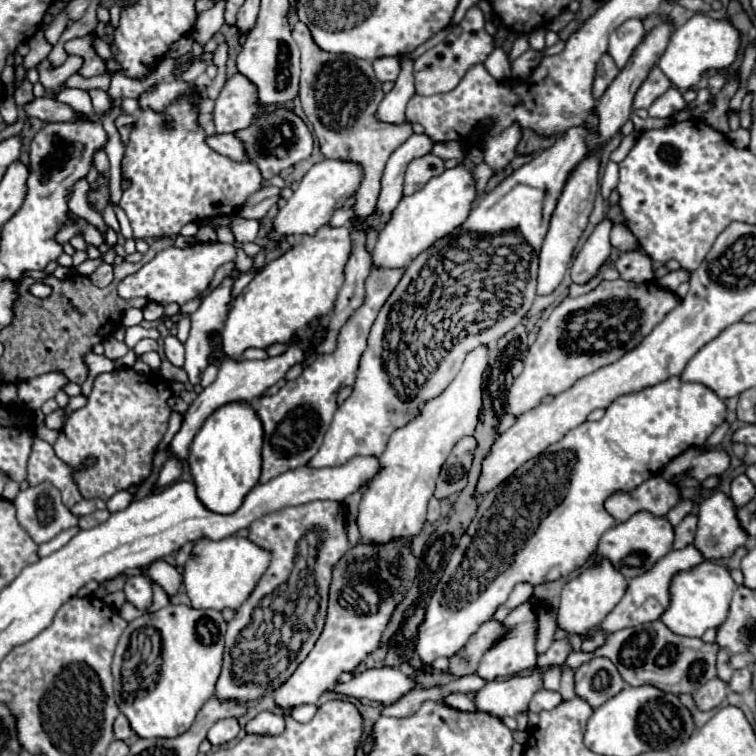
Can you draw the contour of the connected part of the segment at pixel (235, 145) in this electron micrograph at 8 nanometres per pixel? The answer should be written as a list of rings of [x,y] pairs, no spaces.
[[[215,134],[215,136],[207,136],[205,142],[219,154],[225,154],[233,160],[239,162],[247,162],[247,156],[243,152],[243,144],[233,136],[233,134]]]

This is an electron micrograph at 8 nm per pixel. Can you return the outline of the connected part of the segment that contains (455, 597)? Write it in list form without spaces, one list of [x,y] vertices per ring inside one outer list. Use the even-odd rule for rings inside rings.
[[[671,376],[669,380],[647,386],[635,394],[615,398],[605,408],[605,416],[601,420],[583,422],[573,428],[563,440],[551,444],[543,454],[525,462],[497,488],[487,492],[473,522],[455,546],[427,604],[427,614],[423,618],[423,626],[419,626],[419,638],[415,640],[415,654],[421,662],[431,664],[439,656],[451,658],[457,654],[467,644],[469,636],[487,622],[501,604],[505,604],[515,584],[529,582],[537,586],[567,576],[575,568],[583,566],[595,552],[601,534],[617,524],[603,506],[605,498],[613,492],[629,492],[637,488],[683,450],[705,444],[725,418],[727,406],[711,388]]]

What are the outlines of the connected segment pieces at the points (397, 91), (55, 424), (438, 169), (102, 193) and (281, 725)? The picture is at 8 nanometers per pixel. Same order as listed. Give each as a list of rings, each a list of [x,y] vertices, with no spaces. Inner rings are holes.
[[[401,54],[401,56],[403,56],[403,62],[401,62],[399,78],[395,80],[395,88],[389,94],[385,94],[385,98],[377,110],[379,120],[391,122],[391,124],[405,122],[405,106],[407,106],[409,98],[415,94],[413,60],[409,60],[407,54]]]
[[[59,408],[59,410],[51,412],[51,414],[45,418],[45,424],[47,424],[49,428],[53,428],[53,430],[61,430],[63,424],[65,424],[65,420],[67,420],[67,414],[65,414],[63,408]]]
[[[425,154],[421,158],[415,158],[405,172],[405,194],[415,194],[421,190],[429,178],[441,174],[445,170],[445,162],[433,154]]]
[[[99,176],[99,188],[89,192],[89,200],[97,202],[97,210],[103,210],[107,206],[107,200],[109,200],[109,184],[105,178]]]
[[[259,712],[255,718],[251,718],[245,724],[245,732],[247,734],[255,734],[255,736],[277,736],[285,730],[285,720],[283,716],[277,716],[273,712]]]

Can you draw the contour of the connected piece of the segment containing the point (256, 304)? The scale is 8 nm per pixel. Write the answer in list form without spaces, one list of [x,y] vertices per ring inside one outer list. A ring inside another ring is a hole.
[[[321,226],[313,236],[305,234],[301,240],[271,260],[235,298],[225,330],[223,350],[229,358],[239,358],[245,348],[267,348],[269,344],[287,344],[293,334],[303,338],[309,322],[325,316],[343,284],[343,266],[351,256],[351,232],[345,226]]]

